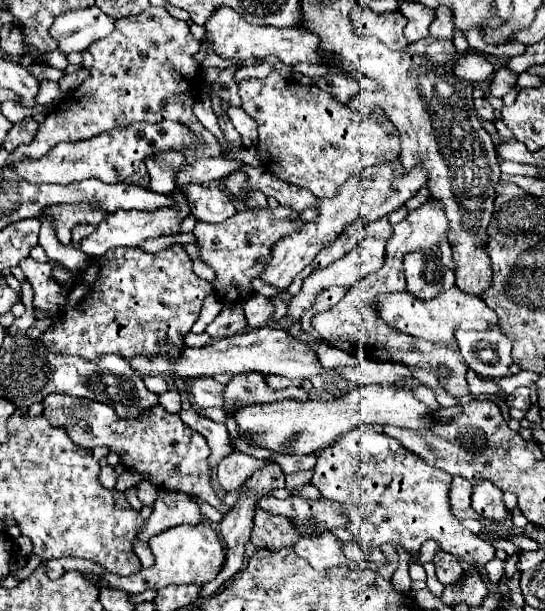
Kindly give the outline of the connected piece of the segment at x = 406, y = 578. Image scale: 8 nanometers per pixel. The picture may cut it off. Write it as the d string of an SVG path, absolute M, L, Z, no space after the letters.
M400 553L398 569L396 569L394 575L390 577L394 589L396 589L396 591L402 591L402 593L410 593L410 583L412 583L412 579L410 579L410 575L408 575L408 561L410 561L408 555Z

